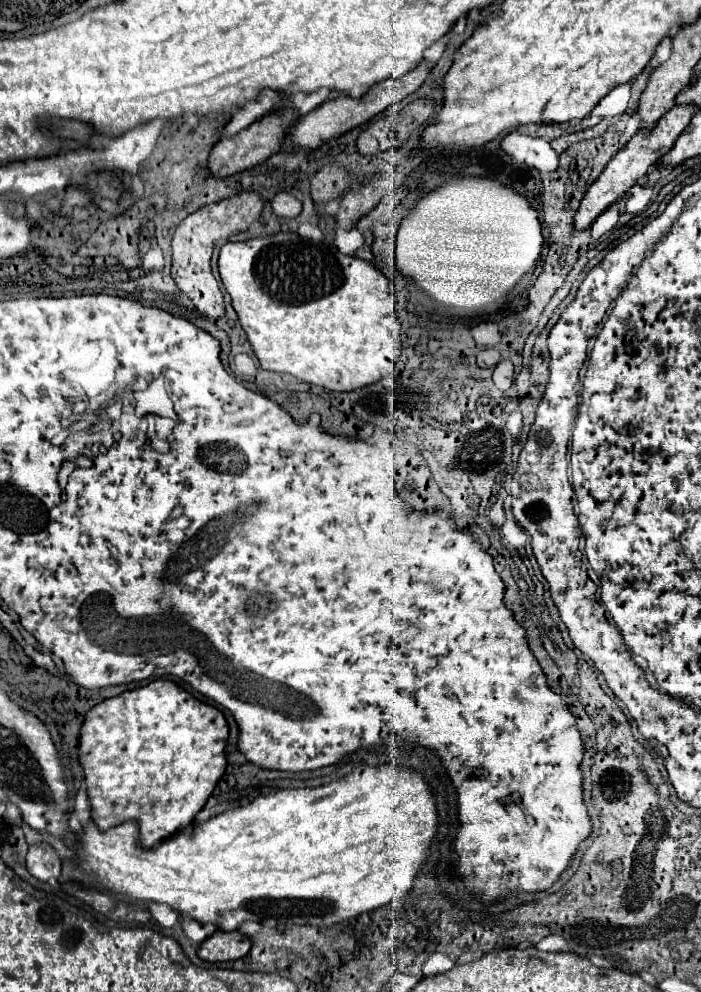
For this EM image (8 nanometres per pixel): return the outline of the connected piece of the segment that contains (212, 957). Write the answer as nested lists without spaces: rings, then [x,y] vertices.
[[[216,930],[210,938],[206,938],[200,948],[198,956],[206,962],[230,962],[244,958],[252,948],[252,942],[246,934],[234,930],[234,932],[222,932]]]

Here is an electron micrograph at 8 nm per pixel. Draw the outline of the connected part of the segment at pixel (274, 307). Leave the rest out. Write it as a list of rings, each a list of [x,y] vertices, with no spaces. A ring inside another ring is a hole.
[[[278,232],[274,236],[224,244],[220,248],[218,270],[220,270],[220,278],[222,278],[228,294],[232,296],[232,306],[234,306],[238,318],[240,318],[240,324],[242,324],[246,336],[248,336],[248,342],[252,344],[252,350],[254,350],[256,358],[260,360],[260,366],[264,370],[288,372],[288,374],[296,376],[302,382],[316,384],[316,386],[322,386],[326,390],[338,390],[338,392],[356,390],[356,388],[362,388],[366,384],[374,384],[374,382],[378,382],[380,378],[384,378],[386,374],[390,374],[394,370],[394,364],[400,356],[400,322],[394,314],[396,300],[394,300],[394,292],[390,288],[390,280],[380,270],[376,270],[370,262],[354,258],[354,256],[344,256],[334,246],[328,246],[328,244],[306,242],[298,234],[292,234],[292,232]],[[282,254],[288,256],[288,262],[282,262]]]

